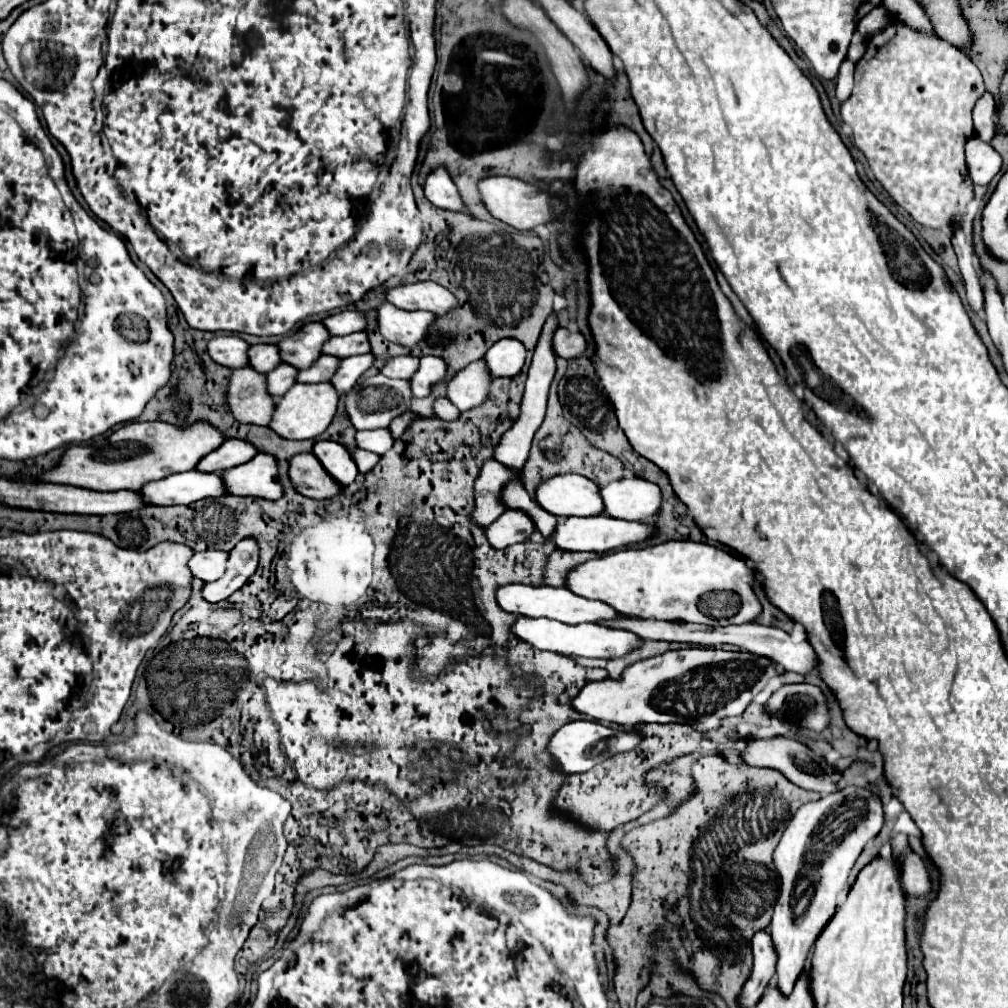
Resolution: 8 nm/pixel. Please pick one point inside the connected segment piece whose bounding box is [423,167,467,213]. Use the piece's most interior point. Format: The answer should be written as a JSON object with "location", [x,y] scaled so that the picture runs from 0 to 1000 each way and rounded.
{"location":[437,188]}

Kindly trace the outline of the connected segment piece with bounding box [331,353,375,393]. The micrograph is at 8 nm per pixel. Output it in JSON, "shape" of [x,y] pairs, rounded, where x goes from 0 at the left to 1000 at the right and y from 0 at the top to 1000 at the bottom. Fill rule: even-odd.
{"shape":[[[362,350],[356,354],[344,354],[338,358],[336,368],[332,370],[332,376],[328,376],[332,380],[332,384],[336,384],[336,390],[344,390],[358,372],[364,370],[364,366],[372,360],[372,352],[370,350]]]}

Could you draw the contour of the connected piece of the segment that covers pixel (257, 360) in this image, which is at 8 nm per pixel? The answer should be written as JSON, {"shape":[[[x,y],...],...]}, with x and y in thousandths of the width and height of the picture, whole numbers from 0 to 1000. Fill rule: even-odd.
{"shape":[[[251,342],[247,348],[247,356],[249,356],[249,364],[261,370],[271,368],[281,358],[275,342]]]}

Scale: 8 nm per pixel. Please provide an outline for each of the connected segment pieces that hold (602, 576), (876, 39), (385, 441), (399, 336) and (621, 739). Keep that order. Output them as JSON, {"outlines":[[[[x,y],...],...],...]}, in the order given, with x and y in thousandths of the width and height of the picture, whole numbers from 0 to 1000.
{"outlines":[[[[662,537],[586,555],[563,570],[563,582],[580,594],[598,596],[622,612],[733,620],[747,616],[757,606],[747,586],[747,574],[749,566],[741,563],[739,555],[717,545],[689,537]]],[[[884,19],[880,27],[872,29],[870,33],[866,33],[860,41],[860,51],[858,55],[850,61],[848,64],[848,84],[846,84],[846,92],[842,94],[840,100],[834,102],[834,118],[846,128],[846,142],[848,146],[858,154],[868,178],[876,184],[876,188],[882,191],[882,195],[896,205],[912,223],[922,225],[922,227],[932,227],[938,231],[943,231],[945,227],[953,225],[957,229],[961,229],[961,215],[959,215],[959,201],[965,197],[965,180],[961,176],[961,168],[959,168],[959,160],[957,160],[957,144],[961,138],[967,136],[967,126],[965,126],[965,106],[971,100],[971,96],[977,92],[977,84],[973,78],[971,68],[967,66],[967,63],[955,55],[951,49],[947,49],[945,45],[941,45],[939,41],[922,35],[918,31],[910,31],[906,27],[902,27],[900,23],[892,21],[892,19]]],[[[370,426],[370,428],[354,428],[354,443],[356,445],[364,445],[364,447],[370,447],[374,451],[382,451],[392,436],[388,432],[388,428],[384,426]]],[[[386,299],[376,303],[376,328],[380,334],[406,346],[420,340],[420,334],[432,318],[434,314],[428,309],[400,309]]],[[[572,713],[572,715],[566,715],[563,719],[559,719],[547,733],[545,737],[545,747],[551,751],[555,763],[559,767],[580,767],[584,765],[586,761],[590,761],[592,757],[612,749],[612,747],[618,747],[618,745],[626,745],[630,743],[636,735],[640,733],[640,727],[632,721],[620,725],[620,723],[606,723],[606,721],[600,721],[592,715],[578,715],[578,713]]]]}

